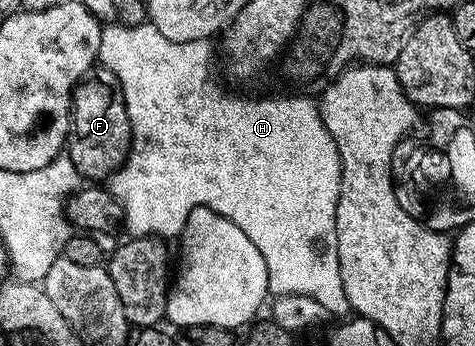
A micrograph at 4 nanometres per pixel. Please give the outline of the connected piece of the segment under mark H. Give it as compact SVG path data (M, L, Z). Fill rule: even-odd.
M110 22L102 29L98 60L115 76L113 79L124 98L130 119L130 153L126 155L125 164L108 180L110 193L122 206L124 228L130 231L131 237L177 237L181 233L182 227L188 222L188 214L192 214L192 210L211 208L216 214L236 222L236 226L240 226L240 230L244 230L244 234L248 234L248 238L252 238L256 250L260 250L260 254L264 254L264 266L268 270L268 286L274 296L308 294L312 298L316 298L316 302L320 302L320 306L324 306L324 310L328 310L331 317L349 317L352 309L348 302L348 294L344 294L344 282L340 278L338 243L336 242L336 202L342 185L342 159L332 134L328 134L328 130L324 126L319 105L313 99L293 94L274 98L278 100L249 100L246 96L233 96L232 93L225 92L218 85L217 78L214 77L214 52L210 46L212 46L210 40L171 42L149 22L135 28L129 28L126 24Z

